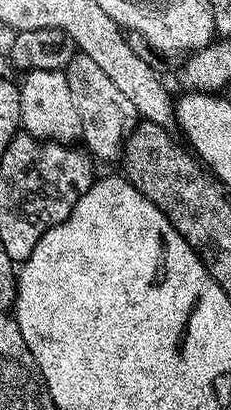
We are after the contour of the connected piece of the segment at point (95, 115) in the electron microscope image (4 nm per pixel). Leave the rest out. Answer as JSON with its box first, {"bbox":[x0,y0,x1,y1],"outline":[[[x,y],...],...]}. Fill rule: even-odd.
{"bbox":[63,52,139,162],"outline":[[[78,52],[63,72],[71,87],[71,100],[75,102],[79,119],[83,123],[81,141],[84,148],[98,162],[113,161],[116,157],[118,160],[122,156],[125,140],[133,134],[133,130],[139,124],[131,99],[125,98],[119,92],[119,87],[115,87],[115,83],[107,79],[107,74],[96,65],[95,59],[91,59],[86,53]]]}

